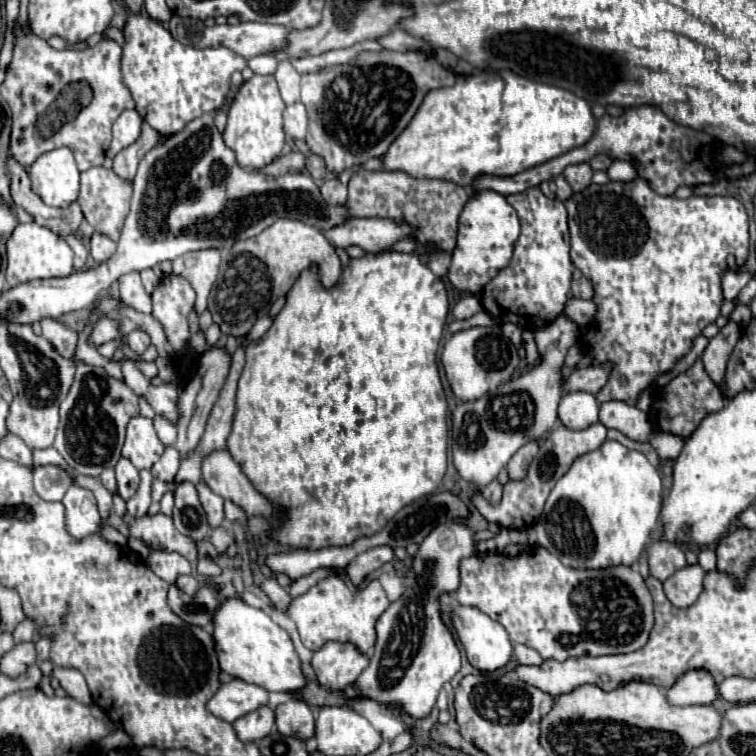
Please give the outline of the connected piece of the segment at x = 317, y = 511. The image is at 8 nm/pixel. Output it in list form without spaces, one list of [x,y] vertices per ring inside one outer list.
[[[388,250],[388,252],[378,252],[378,254],[366,254],[364,258],[352,258],[348,268],[344,268],[342,278],[336,286],[332,288],[324,288],[320,284],[320,276],[318,276],[318,268],[310,266],[306,268],[298,280],[294,282],[294,286],[290,288],[290,292],[286,294],[286,304],[280,310],[280,314],[274,318],[270,330],[260,338],[248,344],[246,348],[246,366],[244,372],[238,380],[238,394],[236,394],[236,416],[234,416],[234,428],[232,434],[228,438],[228,450],[232,454],[232,458],[240,464],[242,472],[246,474],[246,478],[256,486],[256,490],[260,490],[262,494],[268,494],[268,498],[272,498],[272,502],[280,502],[280,506],[292,506],[292,514],[288,514],[288,518],[284,518],[284,526],[276,530],[276,540],[284,546],[290,548],[310,548],[310,550],[318,550],[318,548],[328,548],[328,546],[344,546],[344,544],[352,544],[356,538],[360,536],[372,536],[378,530],[382,530],[390,518],[396,516],[396,512],[400,512],[404,506],[408,506],[410,502],[418,500],[420,496],[426,496],[430,492],[436,490],[436,486],[442,482],[444,474],[446,474],[446,464],[448,464],[448,424],[446,424],[446,414],[448,414],[448,404],[444,398],[444,390],[442,390],[442,382],[438,380],[438,366],[436,366],[436,350],[442,338],[442,330],[446,324],[446,316],[448,316],[448,292],[446,292],[446,284],[442,278],[438,278],[422,260],[418,254],[404,254],[404,252],[396,252],[396,250]]]

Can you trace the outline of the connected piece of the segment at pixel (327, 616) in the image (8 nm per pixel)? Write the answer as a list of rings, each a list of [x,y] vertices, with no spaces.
[[[328,576],[314,584],[306,594],[292,598],[286,614],[296,622],[300,638],[308,650],[320,650],[326,642],[352,642],[368,652],[376,644],[376,620],[390,606],[378,580],[368,582],[360,592],[352,592],[338,576]]]

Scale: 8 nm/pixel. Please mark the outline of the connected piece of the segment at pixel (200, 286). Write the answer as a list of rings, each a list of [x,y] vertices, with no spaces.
[[[200,250],[192,254],[184,254],[184,258],[176,258],[172,262],[174,274],[184,276],[194,292],[196,292],[196,312],[204,312],[208,304],[208,294],[216,282],[220,264],[220,252],[218,250]]]

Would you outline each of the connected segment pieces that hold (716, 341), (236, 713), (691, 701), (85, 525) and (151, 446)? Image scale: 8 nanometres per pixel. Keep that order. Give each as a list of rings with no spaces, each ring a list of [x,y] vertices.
[[[728,322],[718,336],[714,336],[708,344],[708,348],[704,350],[702,354],[702,362],[704,362],[704,368],[708,372],[708,376],[714,380],[716,386],[722,386],[724,384],[724,378],[726,378],[726,364],[728,364],[728,358],[736,346],[740,338],[740,326],[736,322]]]
[[[234,678],[228,684],[222,684],[218,692],[210,698],[208,710],[226,722],[254,712],[260,706],[268,704],[268,690],[258,684],[248,684],[240,678]]]
[[[688,670],[666,690],[666,698],[676,706],[710,704],[718,694],[716,682],[706,670]]]
[[[70,486],[62,498],[66,510],[66,530],[74,538],[86,538],[100,530],[102,518],[96,508],[96,498],[82,486]]]
[[[134,416],[128,422],[122,456],[128,458],[138,470],[144,470],[144,468],[150,468],[160,458],[162,452],[164,452],[164,446],[156,438],[152,420],[144,416]]]

